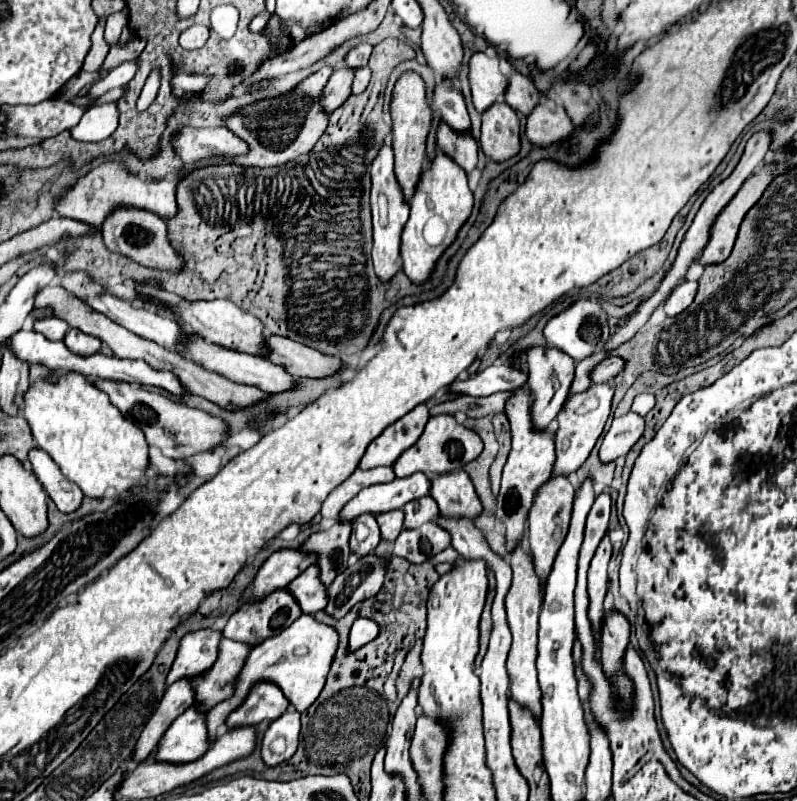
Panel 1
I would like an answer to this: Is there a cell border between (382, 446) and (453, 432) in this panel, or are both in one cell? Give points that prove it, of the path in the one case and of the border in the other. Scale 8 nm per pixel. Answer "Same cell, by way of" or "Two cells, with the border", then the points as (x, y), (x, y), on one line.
Two cells, with the border (392, 467), (393, 463), (401, 456), (401, 453), (419, 440), (430, 416)

